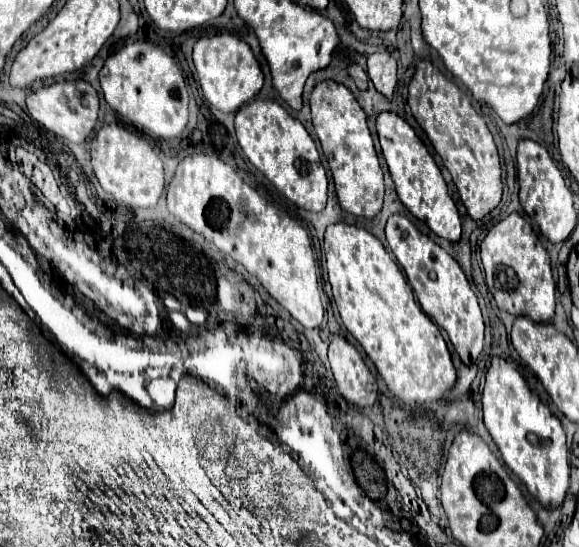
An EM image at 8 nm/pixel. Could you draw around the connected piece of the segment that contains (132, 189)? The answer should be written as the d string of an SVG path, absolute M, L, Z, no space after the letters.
M118 123L104 125L92 139L92 167L106 193L126 207L154 207L164 191L164 169L150 141Z

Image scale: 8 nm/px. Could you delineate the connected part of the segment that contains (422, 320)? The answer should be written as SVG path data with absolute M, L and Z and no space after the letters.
M334 223L324 233L326 271L342 323L376 365L390 393L404 403L440 399L456 383L448 345L434 321L416 303L398 263L366 229Z

